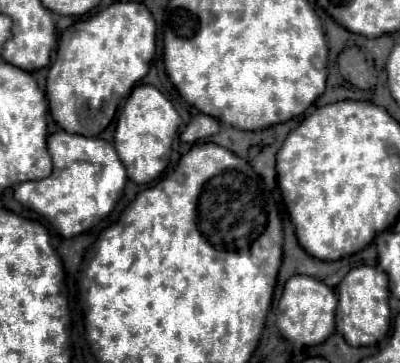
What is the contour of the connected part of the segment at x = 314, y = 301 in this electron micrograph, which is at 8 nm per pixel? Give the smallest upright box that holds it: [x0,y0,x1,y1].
[277,275,337,345]

